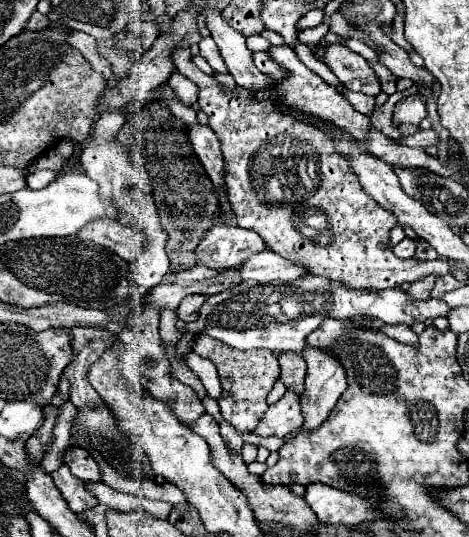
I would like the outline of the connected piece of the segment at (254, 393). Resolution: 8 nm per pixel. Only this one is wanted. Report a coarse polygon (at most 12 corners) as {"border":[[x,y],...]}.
{"border":[[196,336],[222,382],[222,418],[252,432],[280,376],[276,356]]}

